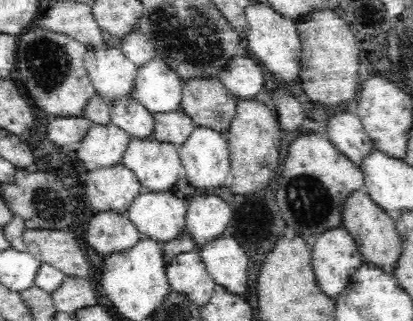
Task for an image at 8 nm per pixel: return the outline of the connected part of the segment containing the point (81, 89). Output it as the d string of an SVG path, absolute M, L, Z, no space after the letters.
M36 26L18 37L17 66L20 79L32 101L54 117L84 117L84 107L88 105L95 89L85 69L87 45L66 34L54 33Z

